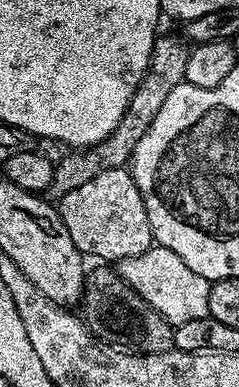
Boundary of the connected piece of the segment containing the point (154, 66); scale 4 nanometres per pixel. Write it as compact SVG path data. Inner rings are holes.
M157 36L146 75L142 79L142 83L138 83L138 91L134 91L134 99L130 103L126 115L122 115L118 127L114 127L114 131L110 131L110 135L106 139L102 139L100 145L91 145L88 149L65 152L65 157L61 161L55 162L54 179L47 190L53 198L64 197L70 191L74 191L74 187L82 187L82 183L94 179L94 175L102 175L102 171L122 169L131 162L134 147L138 147L138 139L142 139L142 135L146 135L146 131L150 129L150 123L154 123L154 115L158 115L158 110L166 100L166 95L170 95L170 91L174 91L174 87L178 87L184 82L189 48L189 42L183 36Z

